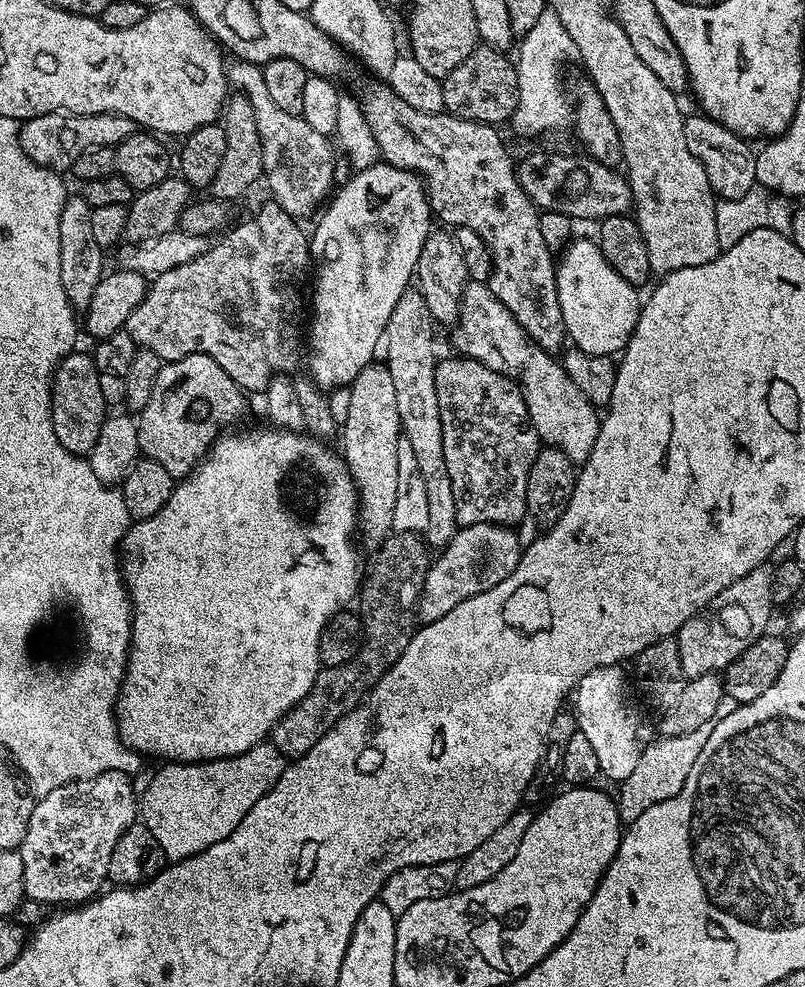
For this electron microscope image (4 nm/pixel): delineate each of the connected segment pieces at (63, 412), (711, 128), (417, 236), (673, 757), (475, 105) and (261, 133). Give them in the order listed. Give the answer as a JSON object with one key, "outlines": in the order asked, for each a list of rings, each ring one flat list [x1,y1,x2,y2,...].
{"outlines":[[[74,350,65,359,60,361,56,373,52,375,52,425,54,434,66,450,70,450,76,456,87,457,89,452,94,450,94,442,98,442,98,433,102,431,104,417,110,406,102,398,102,385,98,382,98,366,91,355,88,356,81,350]],[[703,114,685,115,684,129,686,130,686,146,698,162,702,162,702,170,706,170,706,178,710,182,712,191,720,200,742,198,758,183,755,176,755,162,757,153,751,148,749,141,743,136,731,132,717,120,710,119]],[[377,162,368,168,362,168,351,173,347,181,341,183,335,189,334,195,327,203,328,209,324,213,319,213,320,221,316,224,316,229,310,232,310,264,314,269,314,280,316,276,316,289,310,292,310,312,312,308,312,333,307,333,306,344,312,347,312,357,308,360,307,371,310,373,313,382,319,388,333,390,336,388,347,388,361,373,362,369,368,364,373,363,376,347,381,347,384,339,384,331,387,328,387,322,390,320,390,314,394,306,398,304,399,298,410,288,413,283,416,267,418,266,418,254,422,254,422,246,426,242,429,232,433,231,434,215,431,206,428,204,428,195,425,192,424,181,417,173,406,169,398,169,394,165,385,162]],[[707,724,698,726,698,730,694,730,690,734,660,736,649,742,637,765,634,766,633,773,621,781,620,792,616,794,619,818,623,825,632,824,650,806,665,801,666,798,672,798,681,792,690,770,693,769,695,759,698,758,698,754,702,754,702,746,706,746,706,738,710,738,711,733,712,724]],[[481,43,469,54,448,76,443,77,444,112,456,115,462,119,472,119,474,122,500,126,504,120,511,121,514,110,518,106,518,74,515,63,507,60,505,53,498,48,491,48,489,44]],[[236,60,227,67,226,71,229,83,247,98,254,109,258,136,262,143,263,179,268,184,271,199,276,200,288,214,296,219,305,219,304,216,310,215,313,211,314,214,317,211,316,206,320,201,323,203,327,199,335,183,336,158,332,156,334,150,331,141,326,136,319,134,318,130,311,129,305,122,303,115,287,114,275,105,267,91,264,71,259,65]]]}

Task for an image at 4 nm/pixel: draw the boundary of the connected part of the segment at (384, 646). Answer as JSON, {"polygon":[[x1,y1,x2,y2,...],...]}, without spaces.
{"polygon":[[393,531,385,537,379,548,375,549,372,565,367,565,362,576,362,583,358,593,358,615,363,624,363,643,357,650,356,656,350,658,344,665,336,668,321,667,320,673,316,676,314,686,277,722,270,733,271,743,276,743,276,748,287,758,295,758,306,754,346,714,350,714,359,704,363,704,368,691,402,658,402,650,410,646,410,638,418,627,417,608,420,603,420,595,426,582,426,574,430,563,430,548,425,543,423,535,414,532]]}

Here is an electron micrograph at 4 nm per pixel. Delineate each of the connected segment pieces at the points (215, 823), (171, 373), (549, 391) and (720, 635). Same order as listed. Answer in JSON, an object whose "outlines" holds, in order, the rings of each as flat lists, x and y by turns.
{"outlines":[[[228,756,224,760,202,760,199,764,182,764,168,762,152,776,148,789,142,792,138,800,138,816,148,827,150,834,158,838,158,846,162,846,165,857,175,862,187,856,198,854,214,842,222,842,250,814,254,802,262,798,276,784,277,769,272,768,240,768,246,762,244,756]],[[190,354,181,360,161,363,158,378,154,381,154,394,150,402,138,414,138,446,147,459,158,462,174,478,187,478,200,466,201,460,212,451,213,444,225,431,227,424,232,424,244,412,245,393,233,382,230,374,206,354]],[[469,282,464,287,460,314,452,330,452,344,460,351,457,353,461,357,482,362,482,366,518,381,520,395,528,405,528,419,536,427,536,433,547,447,562,450,562,454,569,456,577,466,590,458,590,450,594,450,596,445,602,419,601,413,596,413,599,412,597,405,592,404,586,398,586,394,578,390,578,386,574,386,570,374,564,372,563,363,553,353,544,351,529,340,528,333,516,320,516,313,510,311,502,302,498,302,495,291,487,283]],[[759,564,746,578,738,578,738,582,730,582,726,590,722,590,694,618,690,618,674,639,678,646,678,656,682,658,682,670,688,680,698,678,711,672,720,674,730,667,759,636,769,631,768,623,772,620,774,605,772,602,773,565]]]}

